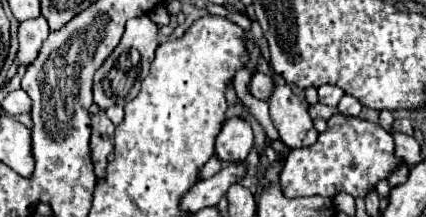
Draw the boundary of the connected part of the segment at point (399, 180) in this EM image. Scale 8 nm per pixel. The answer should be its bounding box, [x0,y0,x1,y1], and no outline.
[387,164,409,188]

